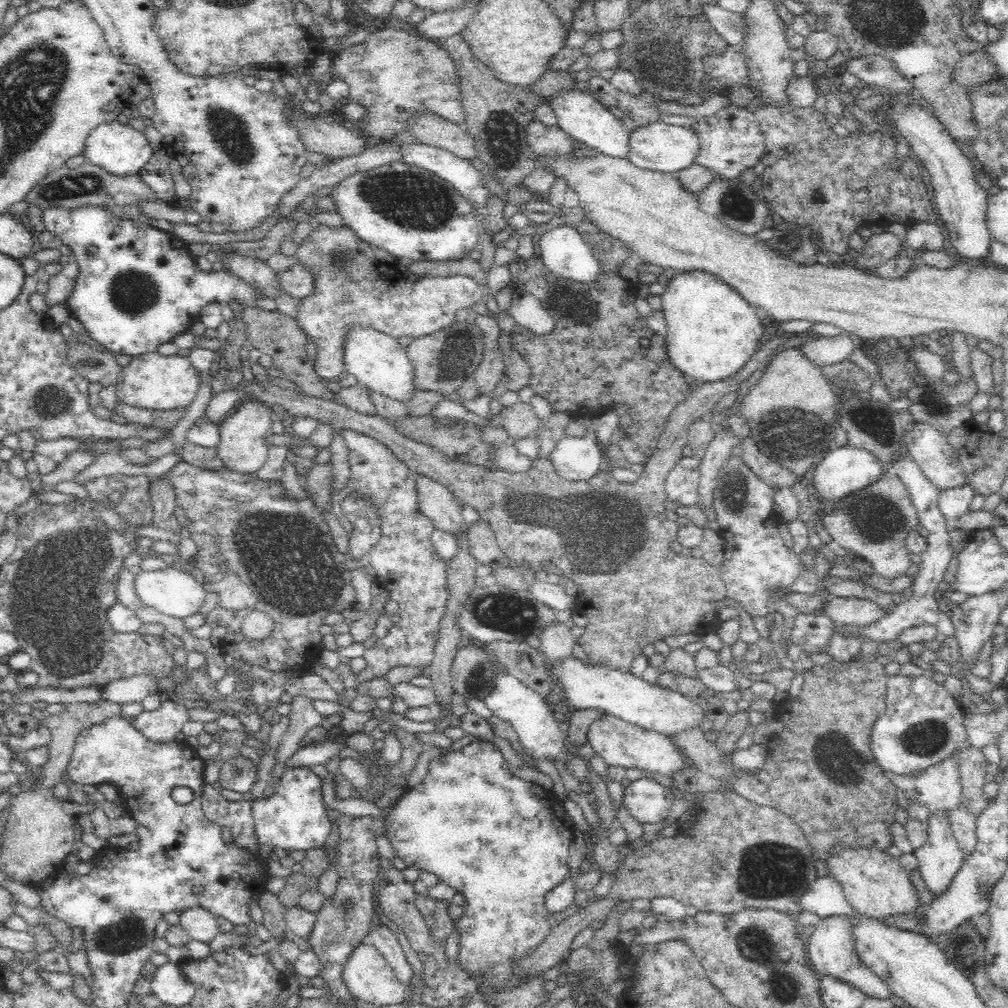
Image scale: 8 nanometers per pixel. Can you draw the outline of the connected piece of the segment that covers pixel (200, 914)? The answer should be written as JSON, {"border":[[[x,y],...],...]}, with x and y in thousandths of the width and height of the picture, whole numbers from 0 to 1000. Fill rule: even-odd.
{"border":[[[186,901],[178,908],[178,918],[186,924],[190,932],[207,936],[217,925],[213,909],[203,901]]]}

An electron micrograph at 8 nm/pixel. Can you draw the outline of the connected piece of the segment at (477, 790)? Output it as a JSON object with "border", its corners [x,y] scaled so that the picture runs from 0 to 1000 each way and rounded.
{"border":[[[470,734],[459,743],[438,748],[431,752],[425,760],[425,768],[421,770],[421,774],[412,782],[401,782],[397,792],[383,804],[381,829],[387,833],[393,849],[397,853],[401,853],[403,859],[421,863],[421,865],[429,865],[435,873],[441,875],[453,885],[456,885],[461,891],[459,904],[453,914],[448,916],[450,924],[455,927],[455,953],[464,959],[466,963],[476,963],[481,959],[486,959],[486,966],[475,970],[475,978],[486,978],[486,976],[496,976],[505,970],[507,966],[507,957],[510,955],[510,948],[516,948],[520,944],[524,944],[526,940],[530,940],[532,937],[536,937],[548,923],[547,913],[543,910],[546,908],[540,900],[540,890],[552,878],[555,878],[563,870],[568,871],[565,861],[562,858],[563,851],[563,839],[569,833],[569,816],[568,813],[562,808],[559,795],[553,792],[550,786],[546,786],[530,777],[518,774],[512,771],[504,763],[502,754],[497,748],[492,738],[484,734]]]}

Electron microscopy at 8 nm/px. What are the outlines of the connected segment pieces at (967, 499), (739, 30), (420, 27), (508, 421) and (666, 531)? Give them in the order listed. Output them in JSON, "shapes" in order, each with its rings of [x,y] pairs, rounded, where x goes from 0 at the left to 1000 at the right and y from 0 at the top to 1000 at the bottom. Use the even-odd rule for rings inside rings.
{"shapes":[[[[959,481],[938,484],[932,486],[929,501],[933,505],[933,510],[937,512],[937,516],[939,519],[944,519],[961,507],[966,492],[965,485]]],[[[709,4],[696,6],[700,21],[723,45],[734,45],[738,38],[737,16],[717,10]]],[[[458,6],[448,11],[424,12],[423,17],[418,22],[411,25],[411,32],[417,32],[417,36],[425,40],[435,40],[455,34],[466,22],[468,14],[472,11],[472,6]]],[[[514,397],[512,401],[498,404],[496,410],[497,422],[504,434],[511,437],[528,431],[536,424],[536,418],[528,407],[526,400]]],[[[766,335],[753,342],[750,351],[744,355],[728,373],[723,376],[696,380],[686,386],[681,395],[669,403],[665,409],[657,431],[653,436],[650,447],[642,453],[640,465],[629,480],[613,478],[604,469],[604,465],[591,469],[583,478],[567,478],[559,475],[549,464],[547,455],[536,454],[526,456],[526,464],[515,469],[500,469],[496,465],[479,463],[471,460],[456,458],[444,454],[440,449],[395,430],[381,414],[377,412],[357,411],[343,402],[326,398],[320,395],[310,394],[294,390],[291,382],[270,378],[262,385],[250,379],[239,378],[234,383],[234,388],[254,395],[267,404],[278,404],[291,414],[310,415],[317,420],[325,420],[331,426],[349,426],[375,437],[385,443],[410,469],[420,473],[427,473],[432,478],[438,480],[448,491],[459,500],[466,501],[475,510],[475,514],[482,517],[491,528],[491,533],[499,549],[535,572],[545,573],[540,566],[542,560],[550,560],[556,565],[556,571],[565,573],[571,581],[569,605],[575,607],[583,614],[578,630],[574,631],[573,638],[583,651],[585,659],[597,659],[615,667],[625,667],[627,655],[633,649],[645,646],[649,635],[658,635],[668,629],[685,629],[696,631],[708,627],[716,618],[709,606],[710,598],[720,597],[720,582],[716,577],[713,563],[698,559],[697,554],[676,553],[665,545],[665,540],[670,536],[673,521],[662,515],[658,500],[662,496],[660,476],[663,469],[678,453],[677,444],[683,441],[684,423],[692,416],[702,415],[704,407],[716,397],[717,393],[728,390],[734,381],[741,377],[752,366],[763,360],[769,346],[779,335]],[[510,488],[510,514],[502,506],[494,506],[494,496],[504,494]]]]}

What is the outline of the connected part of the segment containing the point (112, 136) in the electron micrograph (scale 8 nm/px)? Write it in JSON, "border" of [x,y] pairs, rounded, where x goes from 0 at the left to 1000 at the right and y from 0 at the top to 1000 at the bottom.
{"border":[[[111,120],[101,122],[88,131],[80,152],[87,162],[115,176],[124,176],[137,174],[139,168],[149,159],[153,149],[142,132],[127,123]]]}

